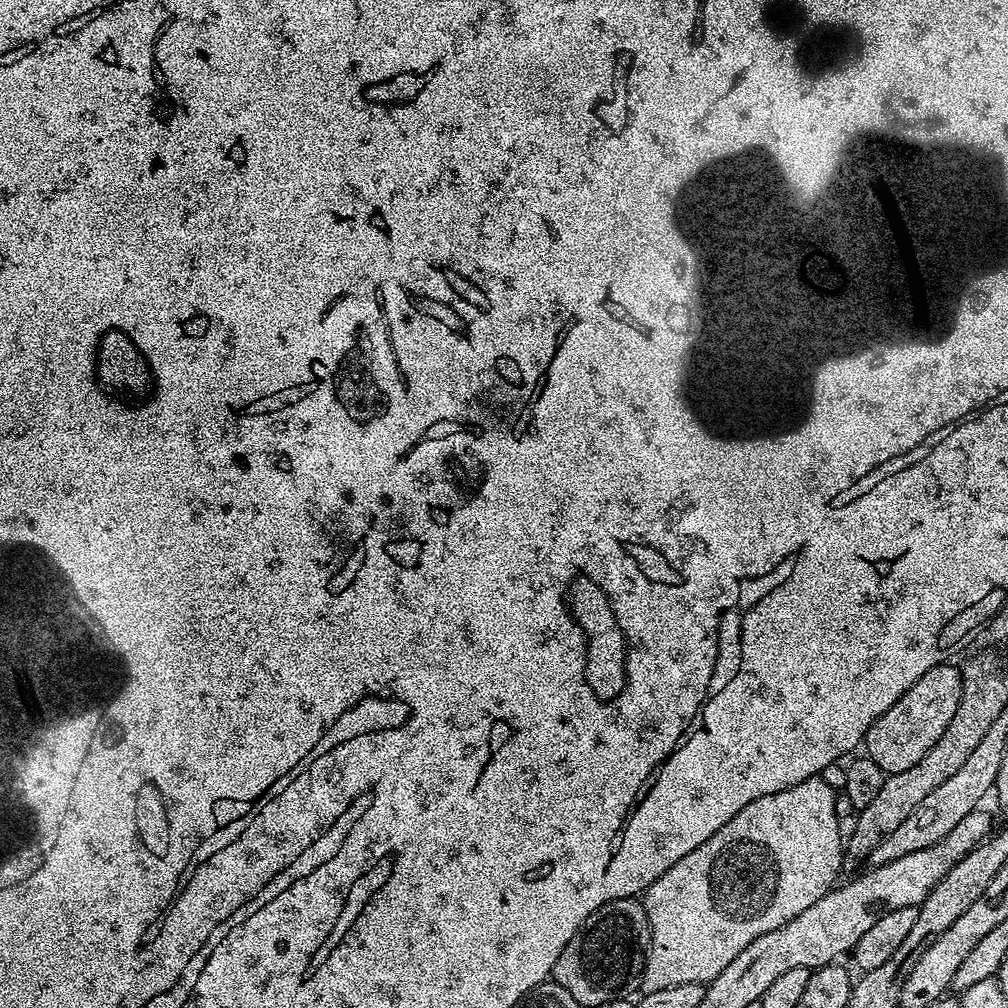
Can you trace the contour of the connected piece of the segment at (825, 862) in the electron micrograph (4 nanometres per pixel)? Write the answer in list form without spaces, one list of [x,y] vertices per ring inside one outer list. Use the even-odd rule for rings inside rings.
[[[812,776],[806,782],[798,782],[798,786],[754,798],[754,802],[742,806],[722,830],[706,838],[698,850],[690,850],[686,858],[678,858],[678,862],[643,893],[642,903],[652,937],[639,991],[666,990],[670,986],[686,986],[686,982],[707,986],[754,938],[762,938],[762,934],[786,926],[790,918],[798,918],[802,910],[814,906],[818,898],[837,887],[841,879],[840,863],[845,860],[846,844],[842,832],[840,836],[840,820],[836,817],[836,796],[824,778]]]

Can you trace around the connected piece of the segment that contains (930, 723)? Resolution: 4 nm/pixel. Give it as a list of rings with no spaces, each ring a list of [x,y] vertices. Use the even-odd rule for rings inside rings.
[[[952,662],[926,670],[926,674],[922,674],[922,678],[918,678],[918,682],[914,682],[914,686],[910,686],[910,690],[906,690],[906,694],[902,694],[902,698],[898,698],[898,702],[894,702],[894,706],[890,706],[890,710],[886,710],[864,735],[862,748],[868,751],[865,752],[867,759],[873,760],[885,774],[910,770],[914,762],[922,762],[938,738],[946,734],[950,718],[954,718],[958,702],[962,702],[963,685],[961,669],[955,668]]]

